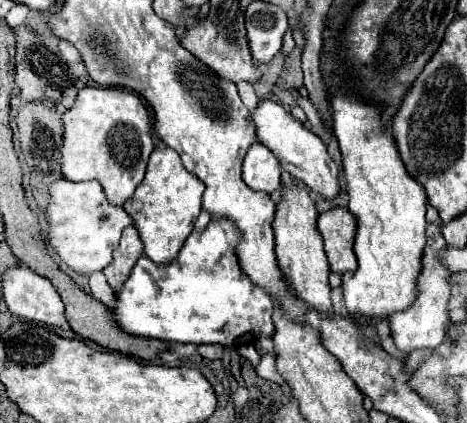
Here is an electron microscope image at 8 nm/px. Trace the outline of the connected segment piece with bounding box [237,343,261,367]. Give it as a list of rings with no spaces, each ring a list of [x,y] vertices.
[[[245,343],[245,345],[239,345],[239,347],[237,347],[237,353],[239,353],[241,357],[249,359],[253,367],[257,367],[257,365],[259,365],[259,361],[261,361],[261,355],[259,355],[259,353],[255,351],[255,347],[253,347],[253,345],[249,345],[249,343]]]

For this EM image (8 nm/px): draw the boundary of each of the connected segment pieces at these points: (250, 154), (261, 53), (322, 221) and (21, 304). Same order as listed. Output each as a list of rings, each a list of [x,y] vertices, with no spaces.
[[[253,143],[247,151],[243,161],[243,181],[251,189],[265,191],[269,195],[279,189],[281,165],[263,143]]]
[[[253,1],[247,7],[245,29],[255,63],[269,63],[279,53],[287,27],[287,13],[279,5]]]
[[[333,207],[317,217],[317,229],[325,243],[329,269],[333,273],[345,273],[357,269],[353,255],[355,219],[345,207]]]
[[[19,265],[15,269],[9,269],[7,273],[1,275],[1,283],[3,283],[3,297],[5,303],[9,307],[9,311],[21,319],[27,321],[39,321],[39,323],[47,323],[51,327],[61,327],[61,323],[65,321],[65,309],[63,309],[63,301],[59,297],[59,293],[55,291],[55,287],[51,285],[51,281],[47,281],[45,277],[37,275],[35,271],[31,271],[27,265]]]

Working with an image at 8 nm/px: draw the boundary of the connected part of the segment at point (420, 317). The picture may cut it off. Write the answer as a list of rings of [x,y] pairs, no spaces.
[[[427,225],[425,231],[427,243],[423,247],[423,265],[417,277],[417,297],[415,301],[403,309],[393,313],[393,317],[389,317],[389,329],[391,329],[391,337],[395,347],[401,353],[411,353],[415,349],[421,347],[429,347],[435,349],[441,345],[441,341],[445,339],[445,327],[449,321],[449,311],[447,311],[447,301],[449,301],[449,269],[443,267],[437,259],[437,251],[441,251],[445,247],[443,235],[441,235],[441,227],[439,225]]]

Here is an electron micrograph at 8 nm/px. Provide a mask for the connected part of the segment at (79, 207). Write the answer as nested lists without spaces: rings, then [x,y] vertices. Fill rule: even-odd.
[[[57,179],[49,185],[49,207],[47,207],[47,237],[45,243],[77,273],[89,275],[103,271],[111,263],[111,253],[119,245],[121,231],[133,225],[133,219],[123,207],[107,203],[103,189],[97,181],[73,183]]]

